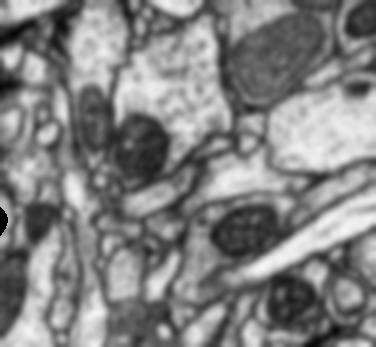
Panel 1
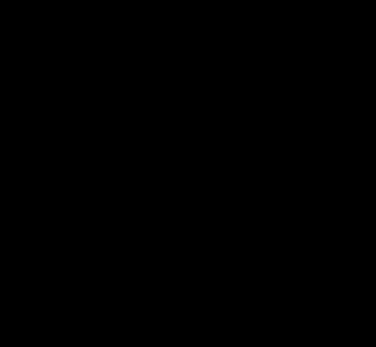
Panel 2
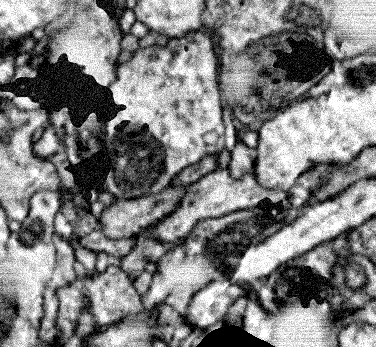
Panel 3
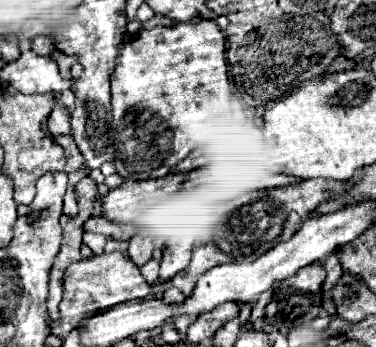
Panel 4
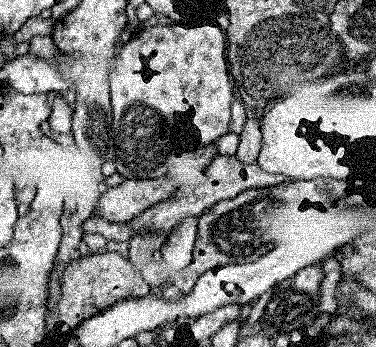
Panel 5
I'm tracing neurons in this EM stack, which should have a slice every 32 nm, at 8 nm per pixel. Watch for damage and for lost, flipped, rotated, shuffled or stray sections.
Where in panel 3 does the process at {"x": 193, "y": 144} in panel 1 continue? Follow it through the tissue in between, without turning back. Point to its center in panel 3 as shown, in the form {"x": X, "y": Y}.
{"x": 165, "y": 112}

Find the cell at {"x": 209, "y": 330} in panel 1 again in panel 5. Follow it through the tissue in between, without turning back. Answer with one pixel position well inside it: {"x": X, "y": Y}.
{"x": 210, "y": 325}

